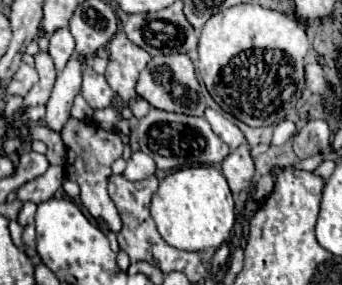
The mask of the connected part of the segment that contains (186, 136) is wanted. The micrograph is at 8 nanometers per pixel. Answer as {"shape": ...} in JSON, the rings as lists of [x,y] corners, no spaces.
{"shape":[[[151,108],[149,114],[139,120],[137,142],[139,150],[151,156],[161,170],[187,168],[191,164],[219,164],[229,154],[229,146],[213,134],[205,118],[165,112],[159,108]]]}

